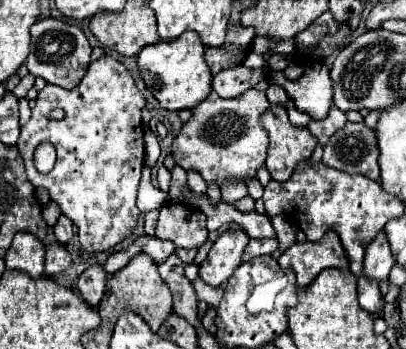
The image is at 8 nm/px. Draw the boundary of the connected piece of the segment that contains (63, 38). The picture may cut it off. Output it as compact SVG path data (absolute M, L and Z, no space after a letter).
M54 17L34 23L30 31L32 31L32 41L30 41L30 55L26 59L28 71L34 77L44 77L52 85L74 89L84 77L88 63L90 63L90 53L92 53L84 31L76 25L70 25Z

